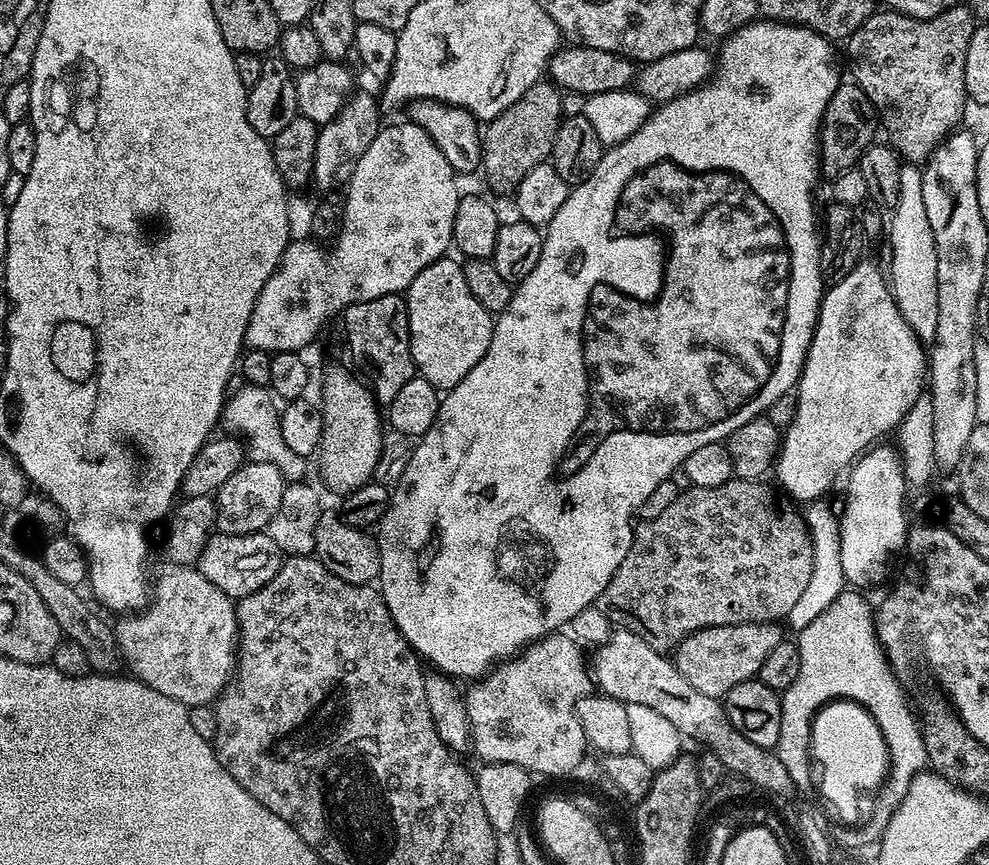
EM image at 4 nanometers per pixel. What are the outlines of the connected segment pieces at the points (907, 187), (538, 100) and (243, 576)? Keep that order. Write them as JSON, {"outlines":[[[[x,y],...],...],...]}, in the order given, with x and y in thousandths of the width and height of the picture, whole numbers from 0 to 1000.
{"outlines":[[[[918,187],[911,193],[908,224],[901,242],[902,257],[896,264],[896,274],[902,281],[902,319],[900,314],[900,336],[906,346],[912,368],[924,382],[931,398],[941,399],[948,382],[948,289],[944,284],[944,266],[940,266],[940,252],[936,252],[936,238],[932,230],[932,198],[925,188]]],[[[547,90],[540,99],[536,99],[536,104],[532,104],[532,109],[528,109],[528,113],[524,113],[524,118],[520,118],[520,123],[508,127],[508,132],[492,140],[487,153],[487,200],[499,221],[521,223],[528,206],[532,206],[540,192],[551,188],[557,182],[560,160],[571,133],[566,111],[567,103],[561,96]]],[[[219,614],[211,620],[204,640],[198,646],[197,658],[208,668],[208,673],[216,673],[220,682],[231,689],[242,691],[257,687],[257,682],[265,682],[277,664],[287,653],[289,644],[283,632],[271,621],[270,614],[253,617],[229,617]]]]}

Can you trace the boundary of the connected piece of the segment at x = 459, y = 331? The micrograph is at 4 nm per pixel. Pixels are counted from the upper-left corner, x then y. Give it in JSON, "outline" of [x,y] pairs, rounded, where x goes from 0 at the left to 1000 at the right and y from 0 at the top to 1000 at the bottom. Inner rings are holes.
{"outline":[[[446,298],[431,308],[431,312],[427,312],[423,321],[419,321],[411,339],[415,372],[415,405],[421,420],[421,429],[424,435],[431,437],[431,442],[435,442],[435,446],[443,451],[463,446],[463,442],[467,442],[467,437],[471,437],[471,432],[475,432],[475,428],[483,423],[483,418],[495,400],[499,373],[498,362],[493,361],[491,354],[487,354],[487,349],[479,345],[479,340],[475,340],[475,331],[471,331],[468,304],[464,299],[461,299],[462,302],[453,299]]]}

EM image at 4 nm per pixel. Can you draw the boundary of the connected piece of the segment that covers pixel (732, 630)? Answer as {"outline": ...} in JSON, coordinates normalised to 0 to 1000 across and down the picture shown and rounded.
{"outline":[[[739,721],[738,724],[718,724],[695,735],[681,751],[681,766],[686,779],[702,793],[709,802],[728,809],[736,799],[750,788],[767,783],[775,756],[783,751],[791,739],[790,723],[780,721]]]}

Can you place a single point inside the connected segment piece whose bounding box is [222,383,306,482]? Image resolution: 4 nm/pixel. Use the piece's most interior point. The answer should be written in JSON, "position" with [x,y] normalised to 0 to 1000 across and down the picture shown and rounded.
{"position":[253,479]}

